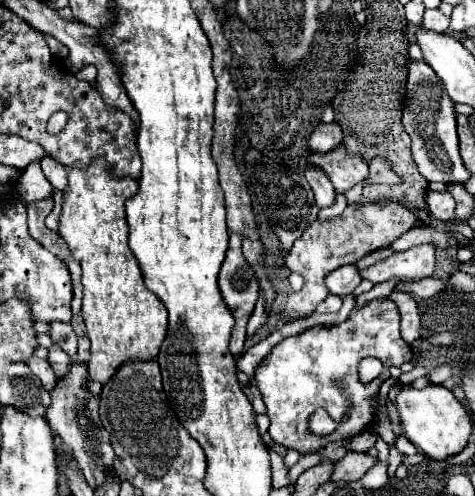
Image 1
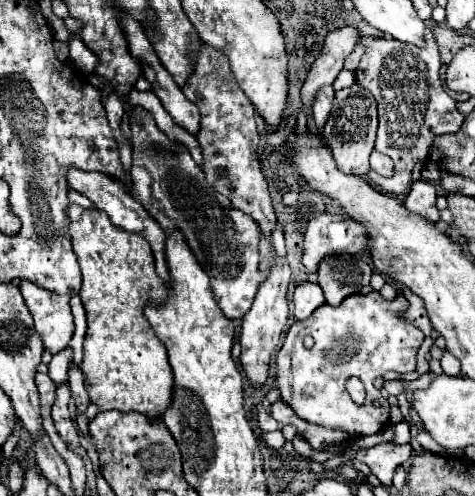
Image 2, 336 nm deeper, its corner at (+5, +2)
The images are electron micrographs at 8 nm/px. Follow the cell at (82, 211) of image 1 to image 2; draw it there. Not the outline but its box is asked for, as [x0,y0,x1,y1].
[68,211,174,419]

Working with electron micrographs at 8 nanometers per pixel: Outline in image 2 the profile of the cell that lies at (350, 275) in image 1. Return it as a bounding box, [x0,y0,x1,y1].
[318,255,372,305]

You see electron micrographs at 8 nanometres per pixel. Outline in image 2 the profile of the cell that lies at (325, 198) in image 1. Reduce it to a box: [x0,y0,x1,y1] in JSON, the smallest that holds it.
[298,25,362,131]

